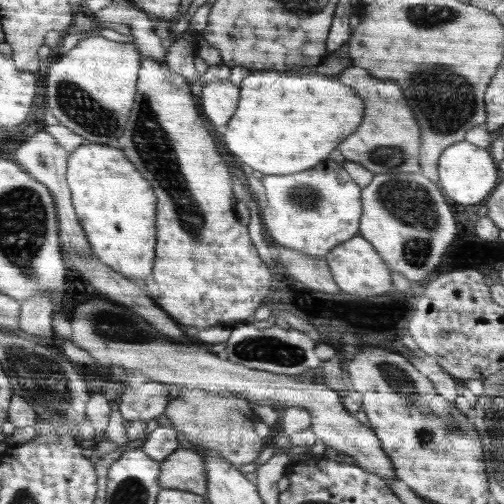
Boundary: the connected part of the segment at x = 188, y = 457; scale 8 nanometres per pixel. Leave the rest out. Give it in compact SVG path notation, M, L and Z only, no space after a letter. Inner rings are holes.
M178 447L159 464L162 469L159 474L162 490L172 488L197 495L206 492L208 472L204 472L202 457L196 450Z

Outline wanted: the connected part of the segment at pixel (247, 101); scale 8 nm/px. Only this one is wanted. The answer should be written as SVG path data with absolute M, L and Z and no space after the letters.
M254 71L240 85L240 108L226 124L224 144L263 175L308 171L360 127L362 112L362 100L336 78Z

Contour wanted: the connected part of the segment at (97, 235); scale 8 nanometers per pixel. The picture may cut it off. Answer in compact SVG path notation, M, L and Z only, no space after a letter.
M82 143L78 146L70 156L72 160L68 160L68 182L70 186L72 184L72 204L76 204L76 216L80 216L80 224L84 224L84 230L86 230L86 236L90 238L89 248L91 252L94 252L100 262L106 262L110 268L115 269L116 272L122 273L128 278L146 278L146 276L151 276L153 274L153 266L155 261L155 245L156 245L156 196L152 192L152 186L142 178L142 176L136 171L131 160L128 160L127 156L124 156L121 149L110 148L110 146L102 146L102 144L94 143Z

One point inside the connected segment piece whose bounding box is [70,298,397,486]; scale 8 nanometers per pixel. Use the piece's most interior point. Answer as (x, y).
(114, 336)

